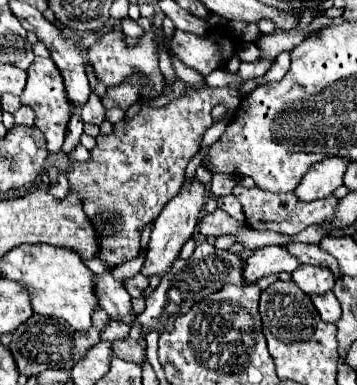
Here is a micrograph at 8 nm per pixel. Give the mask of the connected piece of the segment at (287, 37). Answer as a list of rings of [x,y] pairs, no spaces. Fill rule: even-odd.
[[[307,28],[299,30],[275,30],[273,34],[261,34],[255,46],[261,56],[253,63],[242,62],[238,81],[229,87],[203,86],[193,90],[187,86],[187,94],[169,102],[163,108],[143,106],[131,120],[113,126],[113,132],[97,136],[97,146],[91,150],[89,160],[73,162],[69,166],[69,190],[77,192],[85,214],[89,216],[97,232],[97,256],[113,270],[115,266],[135,258],[141,250],[141,230],[151,224],[163,206],[181,192],[185,182],[185,168],[189,160],[199,152],[205,130],[213,124],[211,110],[223,104],[229,112],[235,112],[241,104],[237,84],[263,76],[281,52],[291,52],[309,36]]]

